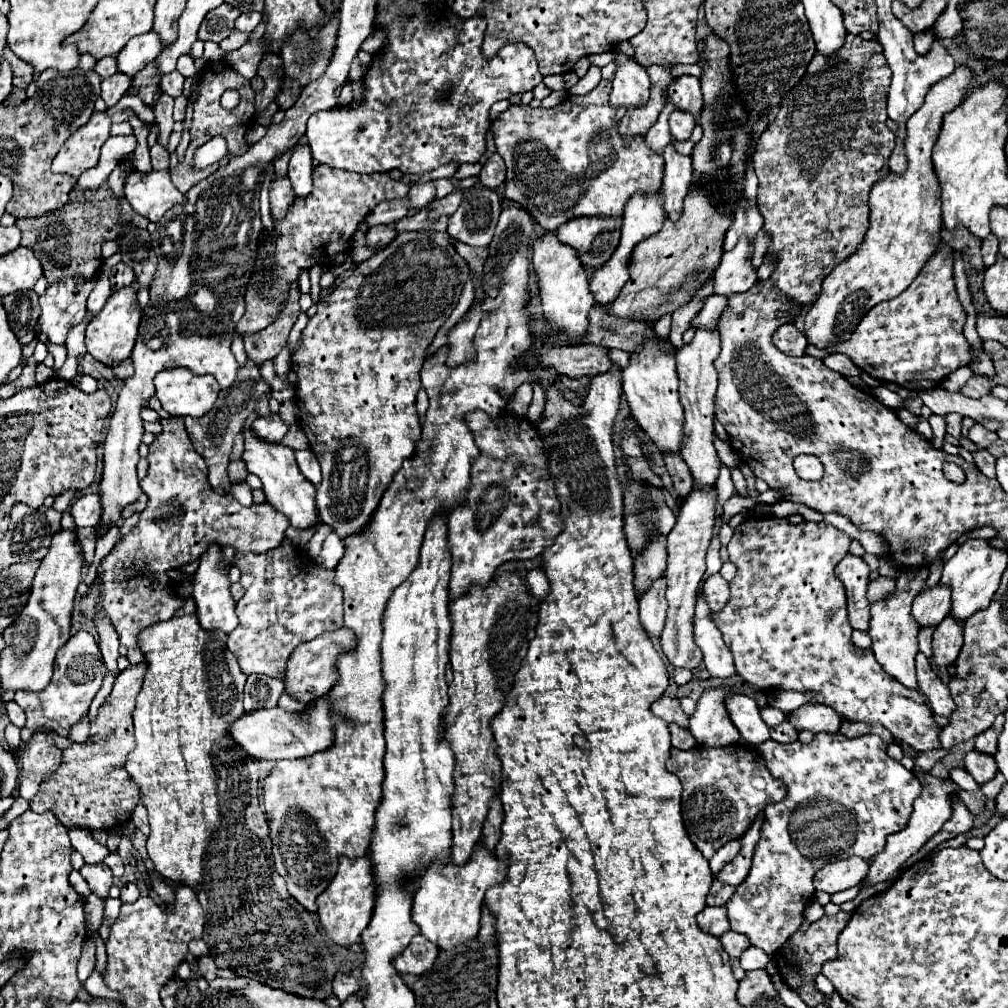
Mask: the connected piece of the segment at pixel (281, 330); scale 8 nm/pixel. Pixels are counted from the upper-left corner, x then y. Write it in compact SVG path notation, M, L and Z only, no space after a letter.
M291 285L289 297L283 303L283 309L279 311L279 317L269 327L243 337L245 351L255 365L263 365L267 359L279 355L279 351L285 347L287 335L299 315L299 295L299 285Z

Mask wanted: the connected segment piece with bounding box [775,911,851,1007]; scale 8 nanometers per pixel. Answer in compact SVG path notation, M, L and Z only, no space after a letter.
M839 911L835 917L821 917L819 921L811 923L807 931L797 931L795 935L789 937L787 945L783 945L783 949L779 949L779 953L775 953L775 961L777 961L777 967L779 967L779 973L783 977L783 981L801 995L801 999L809 1005L809 1007L815 1007L819 1003L823 1003L825 995L821 991L815 989L815 983L813 983L813 977L819 973L819 961L823 963L825 959L835 959L837 957L837 935L841 933L841 929L847 925L851 913L845 913L845 911Z

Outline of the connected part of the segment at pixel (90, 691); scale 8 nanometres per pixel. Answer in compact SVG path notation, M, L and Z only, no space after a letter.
M77 631L57 653L55 659L55 673L51 677L51 683L43 693L15 693L15 703L25 711L27 723L31 731L37 731L39 727L47 727L63 737L69 737L71 727L81 721L87 715L87 709L97 695L97 691L103 685L103 679L107 675L107 669L103 665L103 657L99 653L99 645L95 637L87 631Z

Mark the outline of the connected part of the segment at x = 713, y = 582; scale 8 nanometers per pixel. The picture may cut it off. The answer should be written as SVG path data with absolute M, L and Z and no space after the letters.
M719 573L711 575L703 583L703 597L705 597L705 601L707 601L707 605L709 605L711 611L723 609L723 605L729 599L729 583Z

